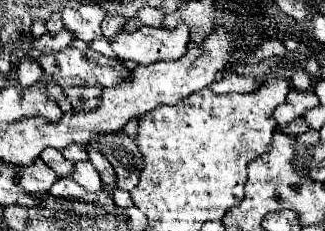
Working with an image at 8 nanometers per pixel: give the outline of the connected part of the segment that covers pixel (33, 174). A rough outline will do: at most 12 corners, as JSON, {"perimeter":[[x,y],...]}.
{"perimeter":[[41,158],[17,170],[17,184],[31,196],[47,192],[57,174]]}

